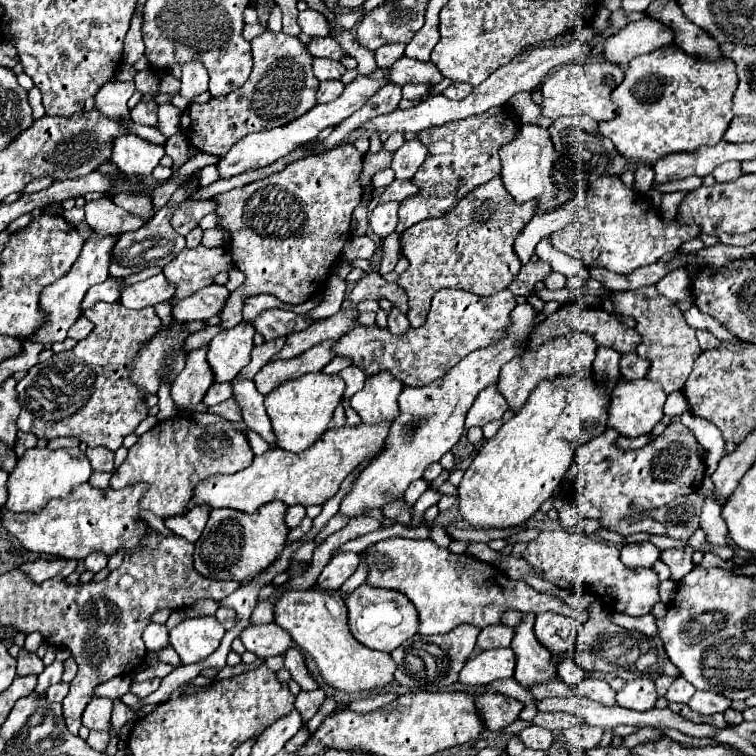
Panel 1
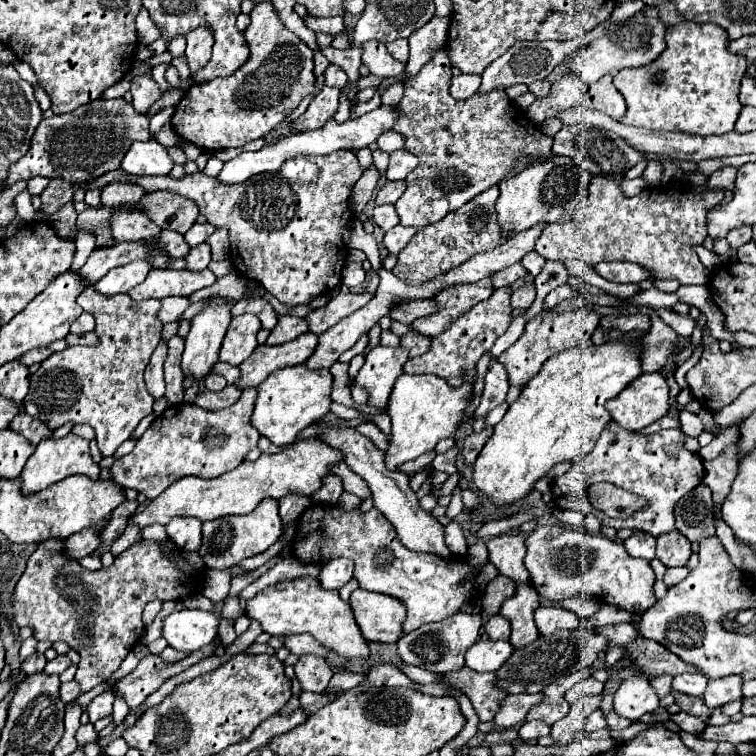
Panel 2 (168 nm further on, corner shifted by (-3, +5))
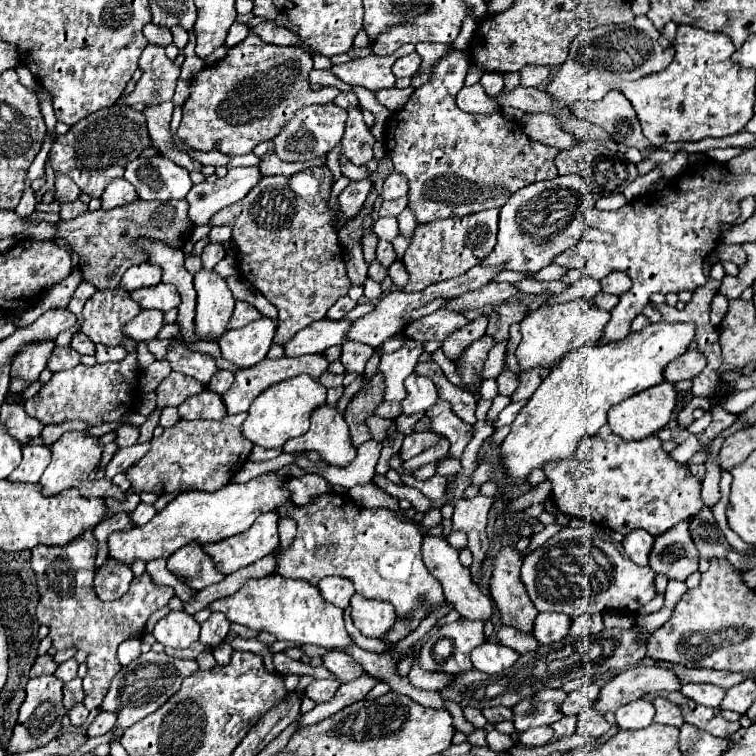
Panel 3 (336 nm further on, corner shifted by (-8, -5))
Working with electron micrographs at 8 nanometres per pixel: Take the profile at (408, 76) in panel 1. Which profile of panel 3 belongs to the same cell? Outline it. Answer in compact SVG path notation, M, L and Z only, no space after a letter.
M408 43L394 53L394 55L386 55L386 57L378 57L378 55L370 55L370 57L362 57L362 59L354 59L348 61L344 65L334 65L332 73L348 83L348 85L360 85L366 87L370 91L380 91L380 89L390 89L396 83L396 77L392 75L390 67L392 63L402 57L415 51L415 44Z

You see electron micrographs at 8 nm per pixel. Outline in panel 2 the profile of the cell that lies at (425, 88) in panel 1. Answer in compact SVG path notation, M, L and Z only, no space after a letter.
M439 49L433 55L433 59L413 79L405 83L405 95L397 105L403 117L395 123L393 129L407 137L405 149L419 157L419 165L405 179L407 189L401 195L401 201L395 203L401 225L425 227L441 221L449 211L459 209L469 199L473 199L475 195L483 193L485 189L507 177L511 165L521 155L531 155L539 159L553 157L551 153L553 137L547 137L545 133L541 133L537 125L527 121L525 113L515 107L515 103L505 95L503 89L487 94L475 93L465 101L457 101L449 95L449 79L451 79L451 61L445 55L445 49Z

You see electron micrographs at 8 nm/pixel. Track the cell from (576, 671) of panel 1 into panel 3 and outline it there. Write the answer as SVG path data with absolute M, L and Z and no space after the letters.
M546 689L538 691L538 695L532 695L530 699L524 699L522 703L516 703L512 707L514 711L514 725L522 733L530 727L540 725L552 725L554 721L562 719L560 705L566 699L566 693L562 689Z

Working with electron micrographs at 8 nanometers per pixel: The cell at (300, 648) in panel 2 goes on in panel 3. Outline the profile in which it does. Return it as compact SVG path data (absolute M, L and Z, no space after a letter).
M330 651L324 655L324 667L336 675L342 683L354 681L358 677L362 677L366 671L362 669L360 663L356 663L348 653L344 651Z

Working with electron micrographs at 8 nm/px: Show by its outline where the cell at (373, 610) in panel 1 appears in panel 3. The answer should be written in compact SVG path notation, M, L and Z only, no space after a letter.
M358 593L350 597L350 611L356 629L366 637L382 637L396 623L396 611L390 603L366 599Z

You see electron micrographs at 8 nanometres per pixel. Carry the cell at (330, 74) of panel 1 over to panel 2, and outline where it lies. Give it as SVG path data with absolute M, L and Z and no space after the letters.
M333 63L325 69L323 77L325 77L325 85L329 85L329 87L343 89L343 85L347 83L347 73L339 65L333 65Z

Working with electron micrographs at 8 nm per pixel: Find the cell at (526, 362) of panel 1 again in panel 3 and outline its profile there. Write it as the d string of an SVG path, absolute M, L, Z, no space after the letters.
M576 299L568 303L554 303L554 305L540 305L538 309L530 311L526 319L520 323L522 341L516 349L516 357L520 367L526 371L530 367L540 365L542 373L548 371L548 367L570 353L572 349L578 349L590 341L596 341L602 337L602 331L610 319L610 313L600 309L594 299Z

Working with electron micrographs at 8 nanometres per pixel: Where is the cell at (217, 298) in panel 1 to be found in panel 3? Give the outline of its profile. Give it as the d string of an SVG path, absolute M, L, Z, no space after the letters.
M142 309L136 319L126 323L126 327L124 327L126 337L134 339L136 343L154 339L158 335L158 331L162 329L162 315L164 313L156 311L156 309Z

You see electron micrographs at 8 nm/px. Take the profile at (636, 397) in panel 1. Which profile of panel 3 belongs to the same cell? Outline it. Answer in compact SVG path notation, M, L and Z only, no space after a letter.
M662 381L658 387L650 387L642 395L610 407L608 425L622 439L644 439L666 427L674 411L674 401L676 393L672 385Z

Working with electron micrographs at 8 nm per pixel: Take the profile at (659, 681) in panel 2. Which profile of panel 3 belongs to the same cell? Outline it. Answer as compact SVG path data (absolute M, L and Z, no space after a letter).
M656 697L652 701L652 705L656 707L656 717L654 721L656 723L664 723L664 725L672 725L672 727L682 727L684 725L684 717L682 717L682 711L670 703L668 699L662 699L662 697Z

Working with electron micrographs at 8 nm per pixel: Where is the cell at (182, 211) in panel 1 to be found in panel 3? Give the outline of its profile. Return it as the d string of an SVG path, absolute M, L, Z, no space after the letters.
M186 199L158 203L158 201L136 201L122 207L114 207L110 211L88 211L70 221L58 221L54 237L60 237L74 249L80 257L80 271L86 283L94 285L98 291L118 289L118 283L124 271L132 265L140 265L146 261L146 253L136 249L138 239L154 239L162 241L168 247L180 249L192 231L192 223L186 217L188 203Z

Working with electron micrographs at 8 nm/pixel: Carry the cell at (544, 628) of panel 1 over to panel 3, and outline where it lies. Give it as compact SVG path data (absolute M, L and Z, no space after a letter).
M538 613L534 619L532 635L542 645L550 645L564 639L568 635L568 627L570 627L570 617L562 613Z

